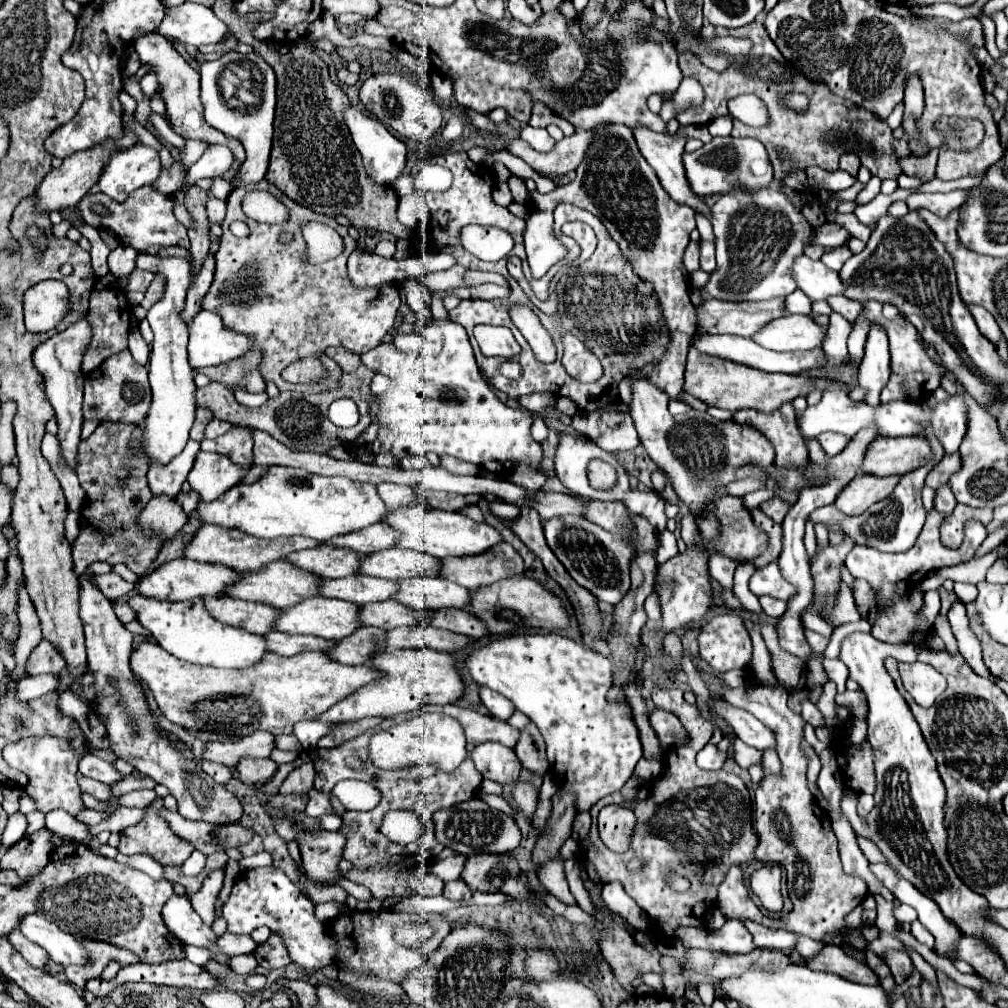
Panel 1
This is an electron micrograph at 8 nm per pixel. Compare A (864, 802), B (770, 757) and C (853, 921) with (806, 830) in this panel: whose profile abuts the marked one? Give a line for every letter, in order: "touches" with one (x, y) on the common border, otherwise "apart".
A: apart
B: touches (780, 764)
C: touches (848, 914)

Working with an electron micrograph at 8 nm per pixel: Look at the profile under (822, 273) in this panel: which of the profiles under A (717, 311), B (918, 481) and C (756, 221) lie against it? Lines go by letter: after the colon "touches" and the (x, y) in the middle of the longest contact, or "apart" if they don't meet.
A: apart
B: apart
C: touches (791, 270)

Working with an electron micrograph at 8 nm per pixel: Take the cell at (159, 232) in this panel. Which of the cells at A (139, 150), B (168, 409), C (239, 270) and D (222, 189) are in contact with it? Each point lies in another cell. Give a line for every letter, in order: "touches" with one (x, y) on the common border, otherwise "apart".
A: touches (126, 197)
B: touches (146, 253)
C: apart
D: apart

